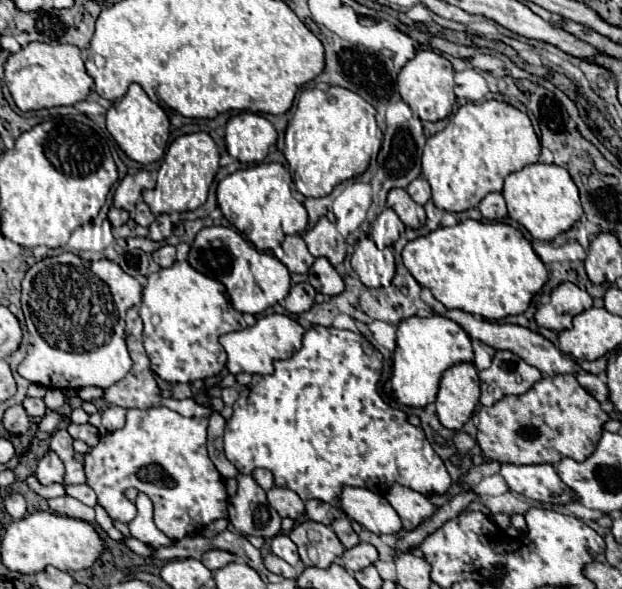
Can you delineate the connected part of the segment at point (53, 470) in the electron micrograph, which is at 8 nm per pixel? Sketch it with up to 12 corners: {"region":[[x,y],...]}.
{"region":[[49,451],[36,467],[41,485],[62,483],[65,467]]}

